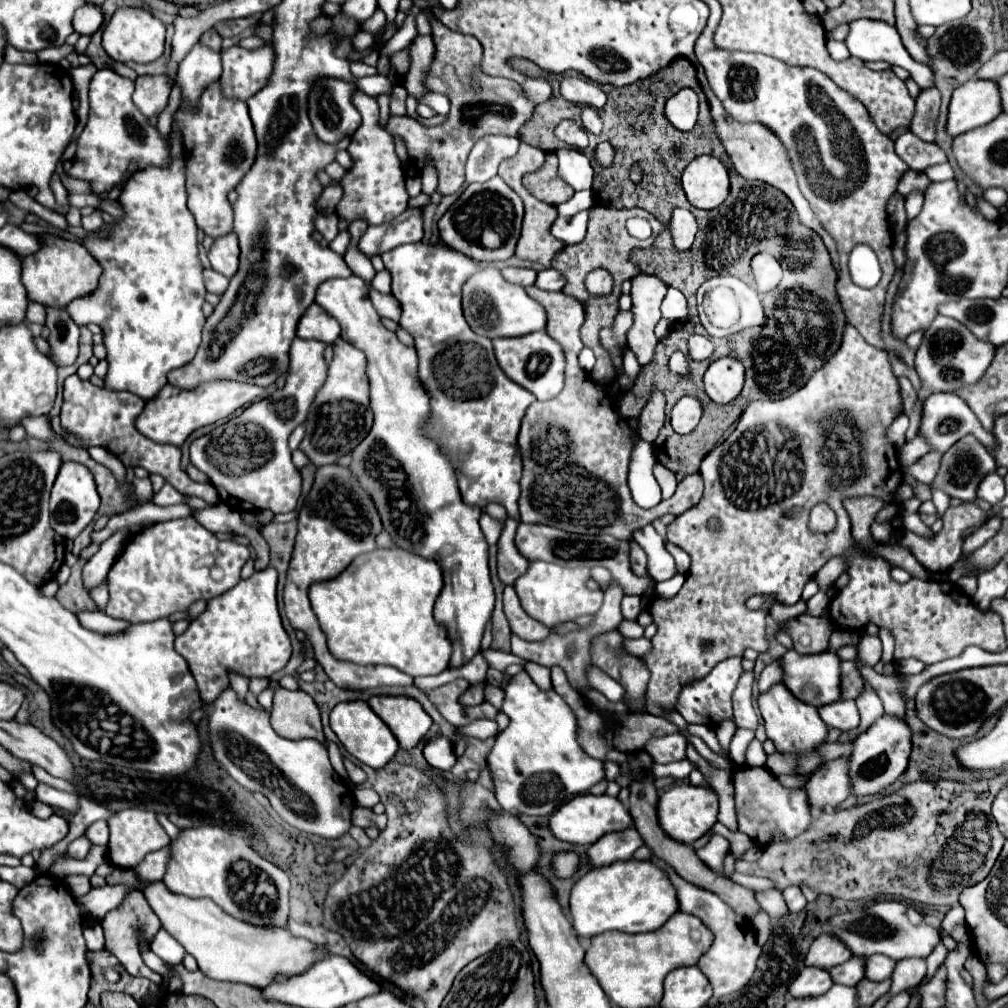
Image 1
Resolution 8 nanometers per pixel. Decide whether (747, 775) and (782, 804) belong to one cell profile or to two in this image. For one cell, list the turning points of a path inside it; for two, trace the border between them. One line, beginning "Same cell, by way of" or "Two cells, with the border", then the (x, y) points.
Same cell, by way of (762, 794)

